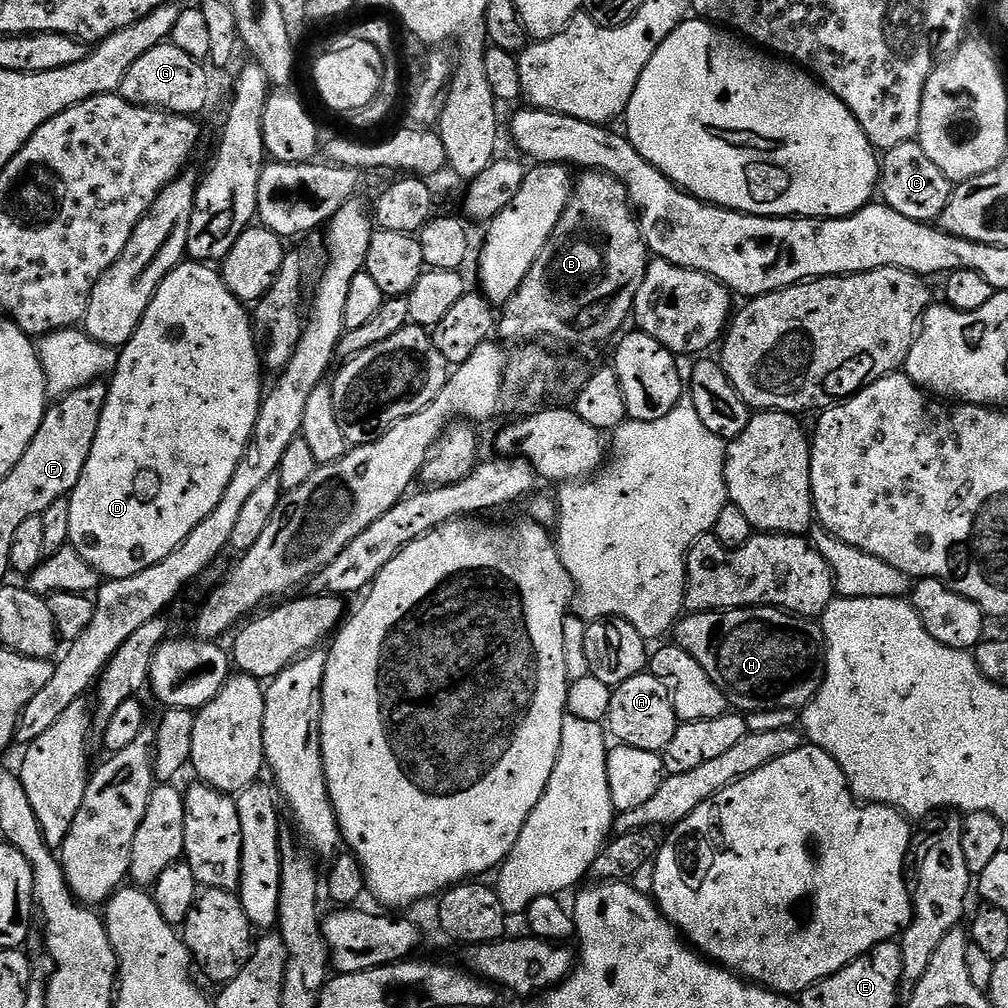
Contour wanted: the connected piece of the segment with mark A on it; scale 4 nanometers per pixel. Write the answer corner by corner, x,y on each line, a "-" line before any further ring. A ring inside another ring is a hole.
645,670
639,676
626,678
626,682
615,685
611,689
609,712
606,719
606,728
613,741
634,746
634,750
650,750
651,752
663,753
666,746
670,746
670,741
674,738
674,730
682,723
676,717
674,702
670,702
670,694
658,678
654,678
651,671

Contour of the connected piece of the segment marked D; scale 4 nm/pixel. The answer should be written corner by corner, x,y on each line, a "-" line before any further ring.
182,262
171,274
165,276
158,286
138,330
128,339
127,344
118,352
118,374
110,380
110,399
104,404
102,422
98,422
98,434
94,438
94,446
90,446
90,458
86,458
86,470
82,470
82,478
78,478
78,486
74,486
70,502
70,534
68,544
90,562
94,571
109,580
130,578
130,574
142,574
150,566
162,562
186,537
222,502
222,494
226,494
226,486
230,486
230,478
234,478
234,470
242,466
246,453
252,443
252,431
258,422
260,405
266,395
264,388
265,369
262,367
262,352
258,347
258,333
254,327
253,317
249,309
226,286
223,276
215,267
204,262

